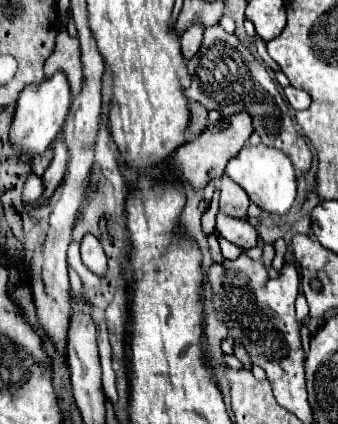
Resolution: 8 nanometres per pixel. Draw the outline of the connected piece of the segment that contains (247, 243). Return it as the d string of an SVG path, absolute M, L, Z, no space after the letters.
M218 213L216 227L226 241L234 243L240 249L252 249L252 247L258 245L258 231L250 221L232 219L232 217Z

